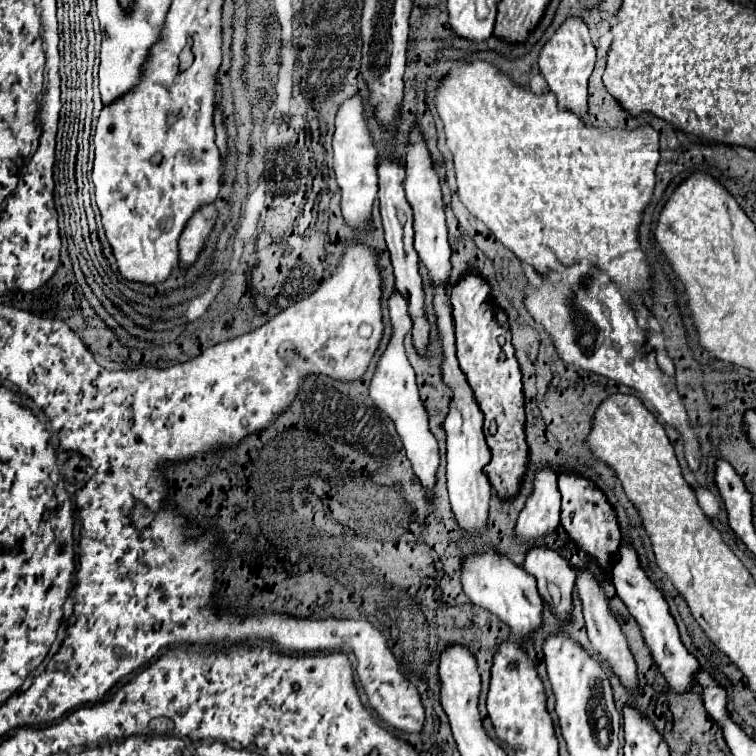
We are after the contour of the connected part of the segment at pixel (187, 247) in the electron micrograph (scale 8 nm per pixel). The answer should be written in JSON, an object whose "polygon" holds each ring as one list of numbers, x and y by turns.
{"polygon":[[202,206,186,224,180,236,180,268,188,268,198,258,216,220,214,206]]}

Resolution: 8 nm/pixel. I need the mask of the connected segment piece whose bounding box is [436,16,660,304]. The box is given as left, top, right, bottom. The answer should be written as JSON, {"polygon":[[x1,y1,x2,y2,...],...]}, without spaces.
{"polygon":[[568,16,542,46,538,56,548,88,558,100,550,90,536,94,530,88,518,86,488,60,456,60,456,68,438,82,436,110,444,122,446,146,454,156,458,196,462,204,480,218,506,248,538,272,552,268,562,272,562,278,574,286,582,284,588,266,594,262,602,272,610,274,620,286,622,296,632,304,632,290,636,294,642,294,644,288,650,290,650,268,636,240,636,230,656,182,654,170,660,160,658,132,648,124,632,130,606,130,586,124,578,116,586,114,588,108,586,90,594,60,596,50,586,22,580,16]]}

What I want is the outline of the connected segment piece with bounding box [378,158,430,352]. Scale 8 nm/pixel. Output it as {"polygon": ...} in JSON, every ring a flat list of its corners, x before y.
{"polygon":[[380,158,378,160,378,178,380,178,380,190,378,190,378,200,380,200,380,212,382,212,382,224,386,232,386,244,390,250,392,266,394,266,394,276,396,276,396,288,408,298,408,312,414,320,414,346,418,352,426,352,428,346,428,322,424,318,424,292,422,292,422,278,418,274,418,256,412,246,414,240,414,230,412,230,412,208,404,196,402,180,404,180,404,168,400,160,390,160,390,158]]}

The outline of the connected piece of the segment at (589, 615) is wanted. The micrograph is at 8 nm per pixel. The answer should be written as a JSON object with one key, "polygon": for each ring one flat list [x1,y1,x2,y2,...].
{"polygon":[[580,570,578,578,576,578,576,588,578,588,578,596,582,600,584,606,584,620,586,620,586,630,588,630,588,638,592,642,592,648,598,652,598,656,608,664,608,668,620,678,622,686,630,692,630,694,638,694,638,674,636,674,636,662,628,650,626,638,620,630,620,624,616,622,614,614,610,612,610,606,604,598,604,592,600,590,598,582,594,580,594,576,588,570]]}

